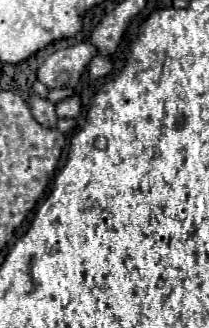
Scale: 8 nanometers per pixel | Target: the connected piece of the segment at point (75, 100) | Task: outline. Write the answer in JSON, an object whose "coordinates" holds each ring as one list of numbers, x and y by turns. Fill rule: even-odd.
{"coordinates":[[74,95,74,97,68,97,68,99,64,99,56,105,56,115,60,119,76,119,80,115,80,109,82,109,80,107,80,97]]}

